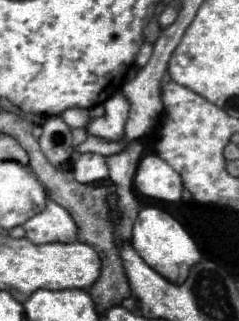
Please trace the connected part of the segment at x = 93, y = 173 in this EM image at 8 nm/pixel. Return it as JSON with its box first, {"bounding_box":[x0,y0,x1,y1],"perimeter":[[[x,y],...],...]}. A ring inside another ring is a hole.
{"bounding_box":[72,154,108,184],"perimeter":[[[82,154],[74,166],[72,166],[74,178],[82,184],[98,182],[98,180],[108,180],[108,168],[106,160],[100,154]]]}

